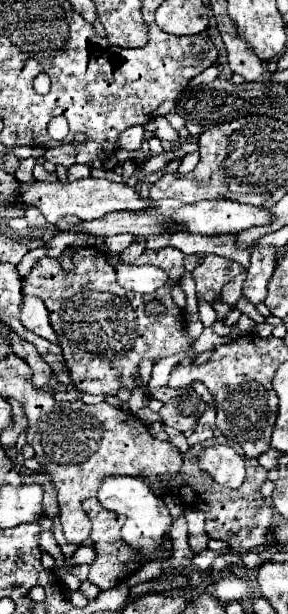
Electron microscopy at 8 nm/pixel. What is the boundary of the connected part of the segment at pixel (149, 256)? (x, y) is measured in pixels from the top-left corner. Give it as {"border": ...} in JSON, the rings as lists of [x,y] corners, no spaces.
{"border":[[[161,248],[161,250],[145,250],[143,254],[133,262],[132,265],[154,265],[165,271],[168,275],[169,283],[177,283],[181,275],[185,273],[185,254],[177,248]]]}

